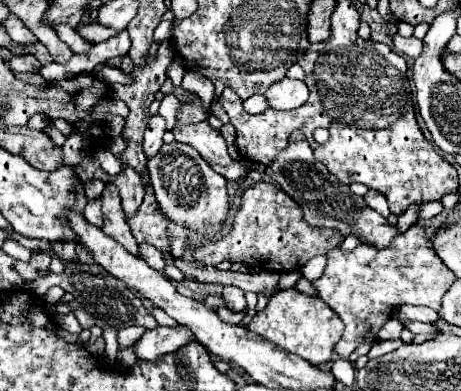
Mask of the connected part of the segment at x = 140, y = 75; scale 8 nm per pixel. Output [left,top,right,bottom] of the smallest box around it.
[110,43,174,185]

